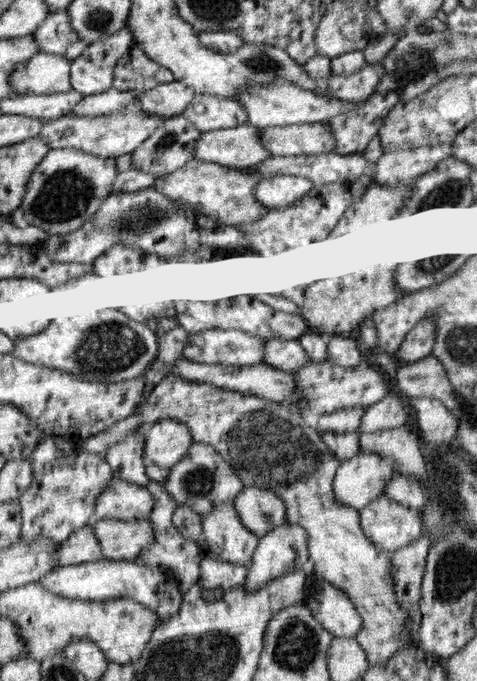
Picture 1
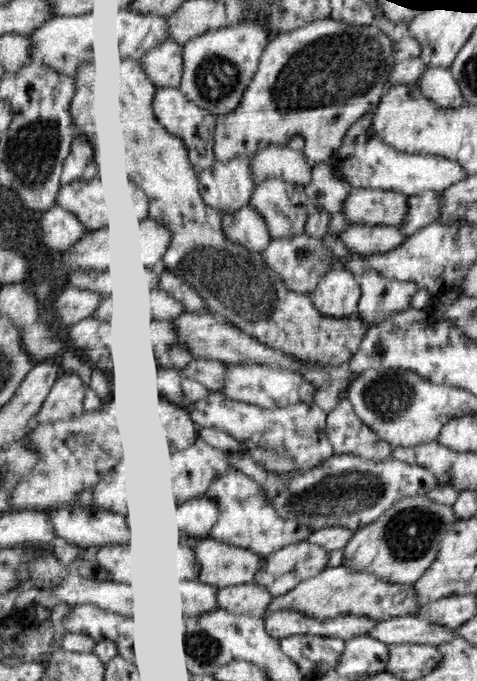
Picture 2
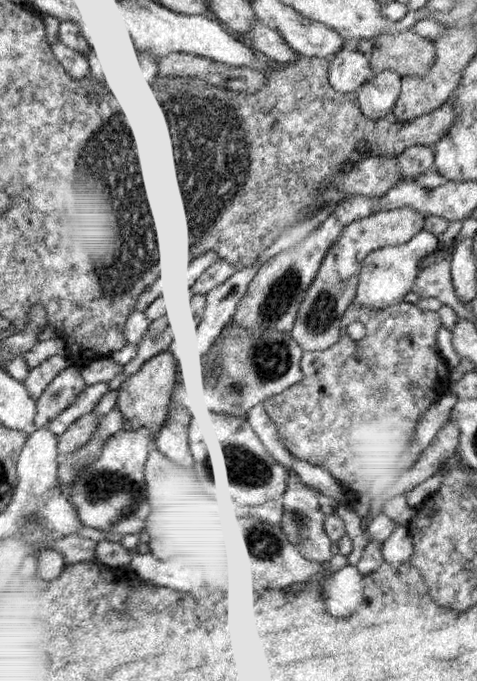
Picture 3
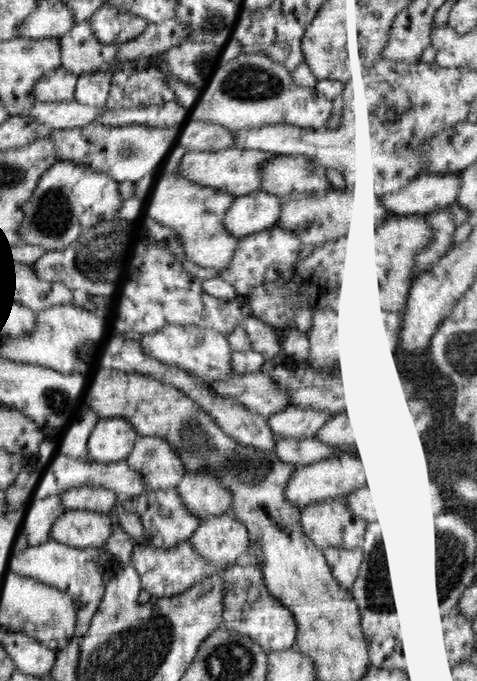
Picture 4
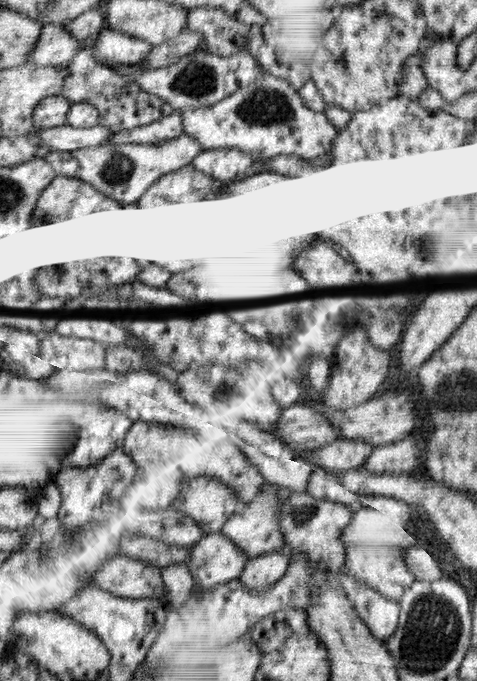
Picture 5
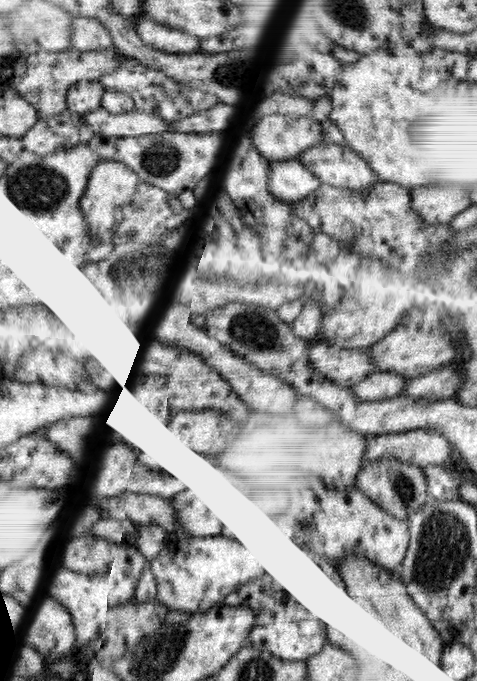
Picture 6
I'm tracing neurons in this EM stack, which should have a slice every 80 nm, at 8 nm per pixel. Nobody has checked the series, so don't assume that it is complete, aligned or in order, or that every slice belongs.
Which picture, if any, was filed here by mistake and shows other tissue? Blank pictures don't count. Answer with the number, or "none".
3

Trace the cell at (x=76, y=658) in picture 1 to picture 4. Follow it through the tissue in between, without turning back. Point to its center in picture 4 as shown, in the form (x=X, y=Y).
(x=30, y=657)

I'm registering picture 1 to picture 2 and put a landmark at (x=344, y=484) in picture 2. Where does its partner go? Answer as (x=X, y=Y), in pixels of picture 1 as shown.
(x=142, y=230)

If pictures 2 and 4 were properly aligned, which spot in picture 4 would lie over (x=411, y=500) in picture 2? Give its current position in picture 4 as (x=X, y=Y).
(x=51, y=250)

